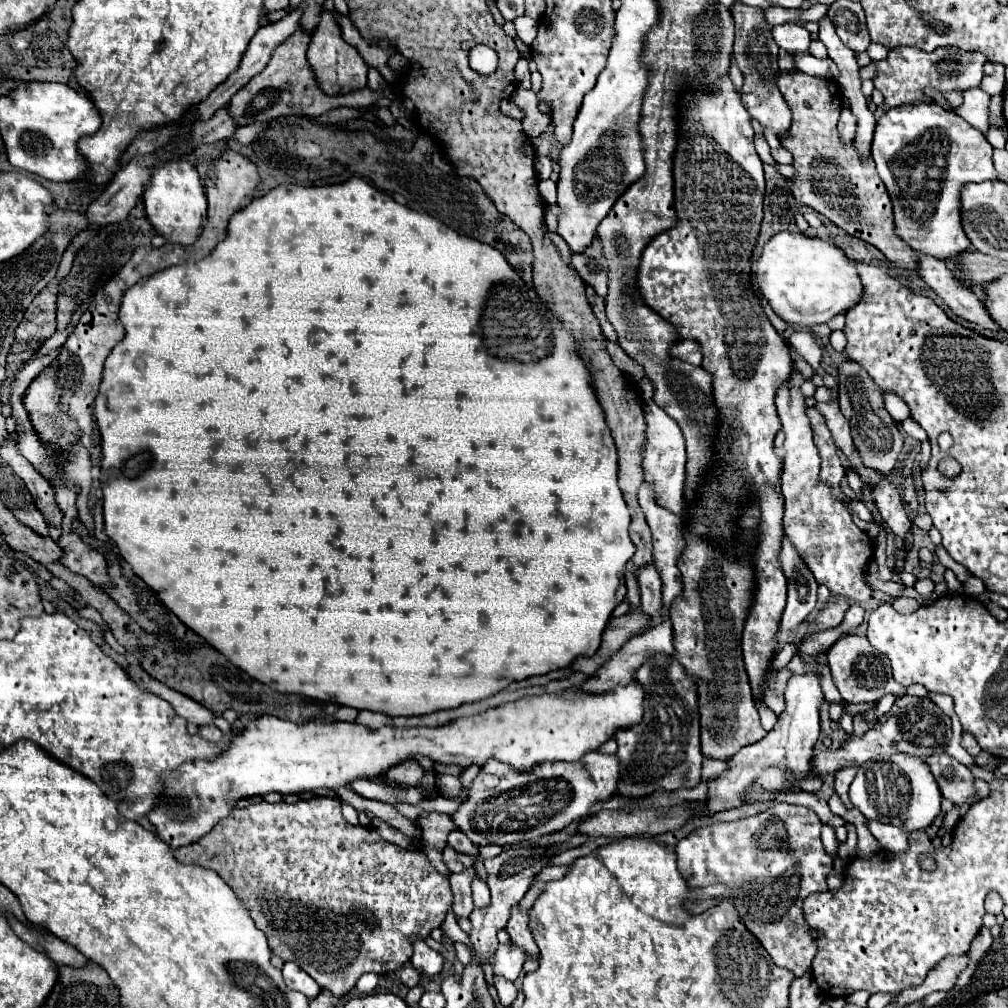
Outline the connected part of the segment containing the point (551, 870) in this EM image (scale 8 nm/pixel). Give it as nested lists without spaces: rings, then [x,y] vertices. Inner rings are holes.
[[[546,866],[536,878],[534,882],[550,882],[550,880],[558,880],[566,874],[566,866]]]

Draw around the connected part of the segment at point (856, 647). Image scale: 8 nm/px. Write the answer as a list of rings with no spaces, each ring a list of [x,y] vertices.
[[[844,634],[828,650],[828,666],[830,666],[832,680],[834,680],[840,696],[848,704],[878,702],[884,694],[896,694],[896,696],[904,696],[906,694],[906,688],[892,678],[890,660],[886,660],[884,654],[878,654],[878,650],[874,650],[874,646],[870,646],[866,636]]]

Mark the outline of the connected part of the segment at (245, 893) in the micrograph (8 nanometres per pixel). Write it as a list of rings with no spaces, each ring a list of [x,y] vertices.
[[[318,796],[312,800],[300,800],[296,804],[270,804],[270,802],[256,802],[250,804],[242,810],[234,808],[226,818],[222,818],[206,836],[202,836],[200,840],[188,844],[188,846],[180,846],[178,850],[174,850],[174,856],[182,862],[182,864],[200,864],[206,866],[210,870],[214,870],[242,900],[248,902],[250,906],[250,916],[254,918],[256,926],[268,936],[268,944],[272,954],[280,956],[286,962],[294,962],[298,964],[302,970],[306,970],[322,988],[330,990],[334,996],[346,994],[354,988],[356,980],[360,978],[360,974],[364,972],[374,972],[374,974],[386,974],[390,970],[398,970],[402,964],[406,964],[412,956],[412,936],[418,938],[428,938],[430,932],[434,928],[438,928],[450,906],[452,906],[452,890],[450,890],[450,882],[448,876],[440,874],[428,860],[428,856],[418,850],[418,848],[400,848],[396,844],[390,844],[386,840],[382,840],[376,830],[372,828],[364,828],[364,826],[352,826],[342,818],[340,812],[340,800],[338,798],[328,798],[328,796]]]

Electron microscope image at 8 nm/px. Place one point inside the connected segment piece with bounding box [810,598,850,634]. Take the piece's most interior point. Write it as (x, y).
(832, 615)

